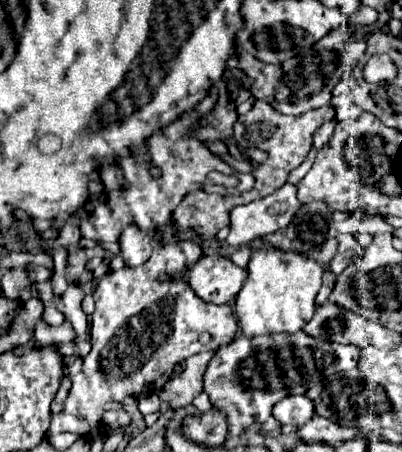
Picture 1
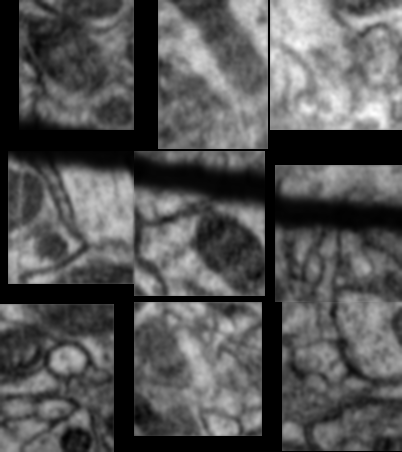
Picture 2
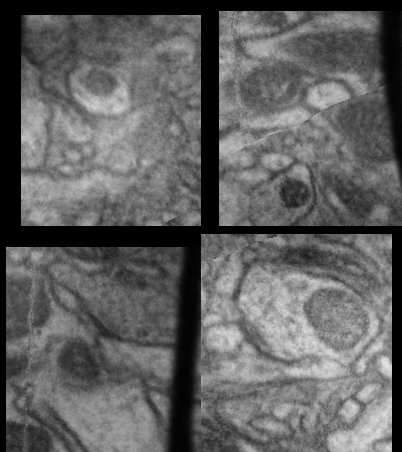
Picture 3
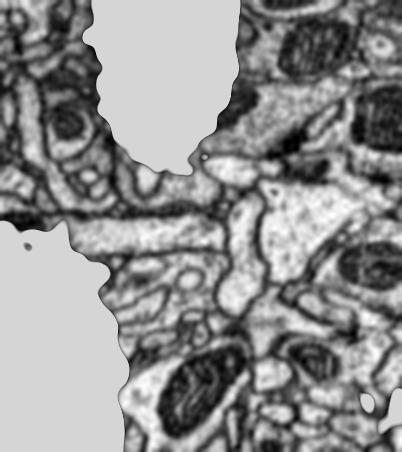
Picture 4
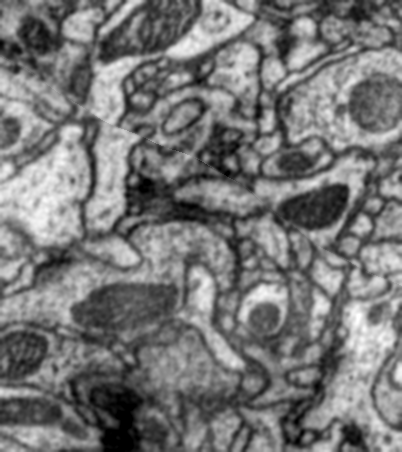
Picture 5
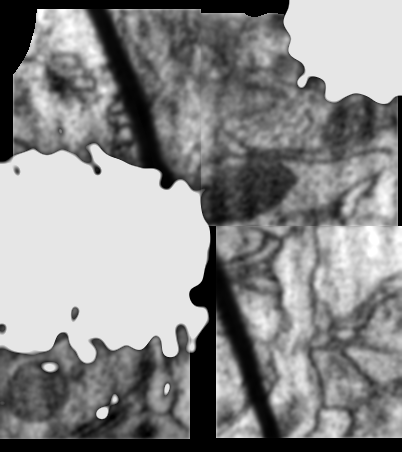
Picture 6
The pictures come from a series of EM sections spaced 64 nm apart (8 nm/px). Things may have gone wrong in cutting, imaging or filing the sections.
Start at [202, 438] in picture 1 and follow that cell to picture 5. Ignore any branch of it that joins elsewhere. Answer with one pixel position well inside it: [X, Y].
[173, 9]

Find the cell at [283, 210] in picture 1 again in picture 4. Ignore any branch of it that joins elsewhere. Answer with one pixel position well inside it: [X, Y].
[237, 171]

